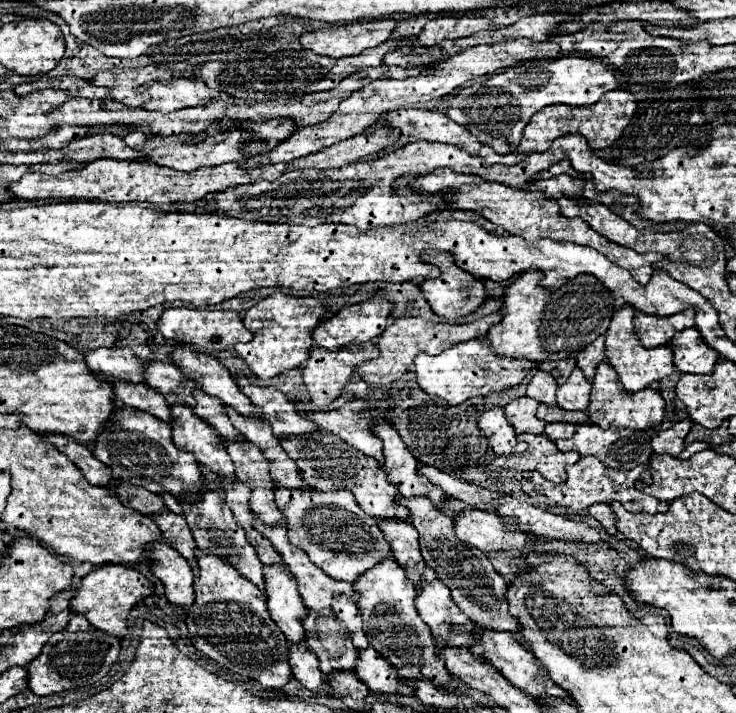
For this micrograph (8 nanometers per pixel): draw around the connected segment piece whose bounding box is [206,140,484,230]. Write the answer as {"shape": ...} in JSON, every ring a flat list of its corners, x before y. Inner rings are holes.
{"shape":[[410,142,408,146,390,152,376,160,360,160,334,170,294,170,282,174,272,182,272,190,262,190,264,182,254,186,240,186,236,190,226,190,224,194,212,194,206,200,214,202,214,212,246,218,246,220,264,220,264,222,288,222,288,224,354,224,360,230,370,230,378,226,394,226,420,222,432,210,448,208,444,198,448,194,436,194,428,198,426,194,408,194,400,196,392,192,392,180,402,174,420,176,432,172,434,168,464,168,464,166,482,166,484,160,476,154,440,142],[408,162,408,164,406,164]]}

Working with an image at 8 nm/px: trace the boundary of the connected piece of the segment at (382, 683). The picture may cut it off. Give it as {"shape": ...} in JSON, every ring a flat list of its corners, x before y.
{"shape":[[368,646,366,650,358,650,354,672,356,672,356,678,374,692,412,696,412,686,400,682,396,672,388,668,386,660,372,646]]}

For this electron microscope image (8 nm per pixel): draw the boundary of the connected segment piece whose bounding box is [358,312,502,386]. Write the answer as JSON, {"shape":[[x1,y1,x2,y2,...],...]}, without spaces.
{"shape":[[502,312,484,316,480,320,474,320,470,324,432,324,424,318,396,318,386,330,384,334,378,338,378,348,380,348,380,358,372,360,372,362,364,362,364,366,360,366,360,376,374,386,384,386,390,382,400,380,412,366,414,358,420,352,426,352,430,356,436,356,440,352,444,352,446,348,452,348,458,342,466,342,466,340,474,340,478,336,486,336,488,328,496,322,502,320]]}

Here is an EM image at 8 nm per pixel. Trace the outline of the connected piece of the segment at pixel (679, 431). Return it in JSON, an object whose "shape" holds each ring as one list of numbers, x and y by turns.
{"shape":[[682,420,678,424,674,424,670,430,662,430,656,432,652,438,652,450,654,454,670,454,670,456,678,456,686,444,684,438,688,434,688,430,692,428,692,420]]}

